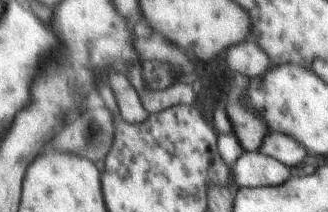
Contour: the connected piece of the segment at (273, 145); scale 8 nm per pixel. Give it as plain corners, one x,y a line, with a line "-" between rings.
275,131
268,132
258,152
283,163
291,170
295,167
295,163
299,163
303,157
308,157
307,149
303,149
303,145
299,145
295,139

